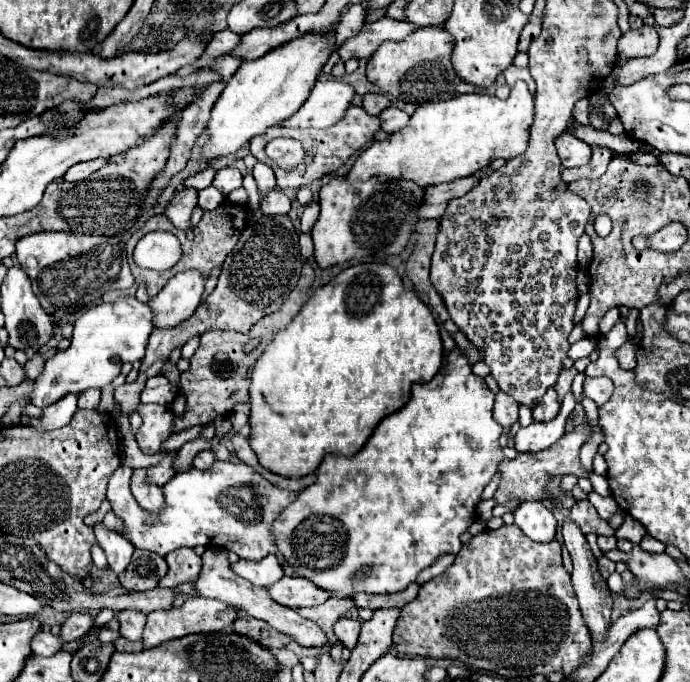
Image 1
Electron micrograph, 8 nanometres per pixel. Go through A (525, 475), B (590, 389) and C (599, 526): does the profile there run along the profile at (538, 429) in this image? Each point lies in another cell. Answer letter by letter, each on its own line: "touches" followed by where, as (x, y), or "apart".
A: touches (545, 448)
B: apart
C: apart

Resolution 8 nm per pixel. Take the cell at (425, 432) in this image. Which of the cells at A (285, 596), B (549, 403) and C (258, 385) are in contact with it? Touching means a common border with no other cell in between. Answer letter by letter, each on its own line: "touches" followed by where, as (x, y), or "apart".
A: touches (313, 583)
B: apart
C: touches (381, 420)

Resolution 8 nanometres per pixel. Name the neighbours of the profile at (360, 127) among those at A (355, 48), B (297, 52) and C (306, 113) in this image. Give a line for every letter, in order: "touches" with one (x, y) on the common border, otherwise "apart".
A: apart
B: touches (264, 133)
C: touches (290, 127)

